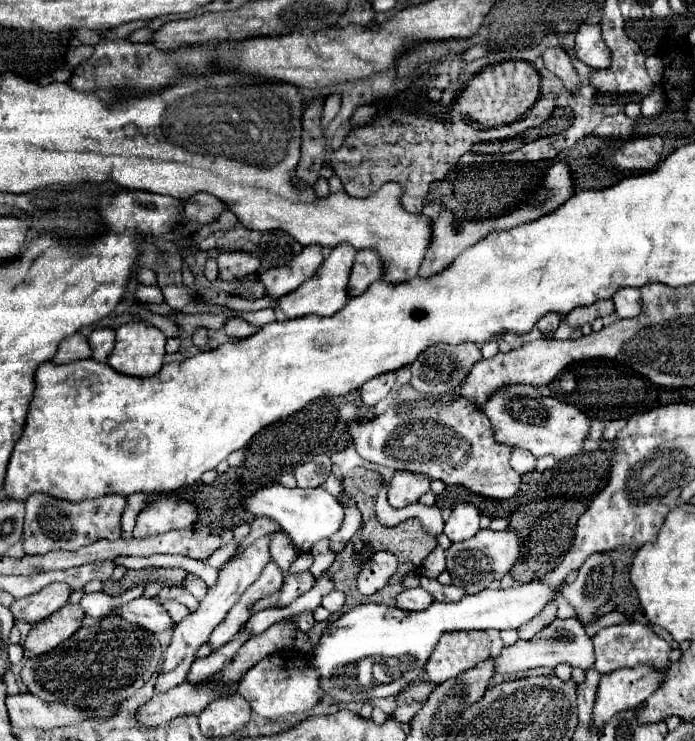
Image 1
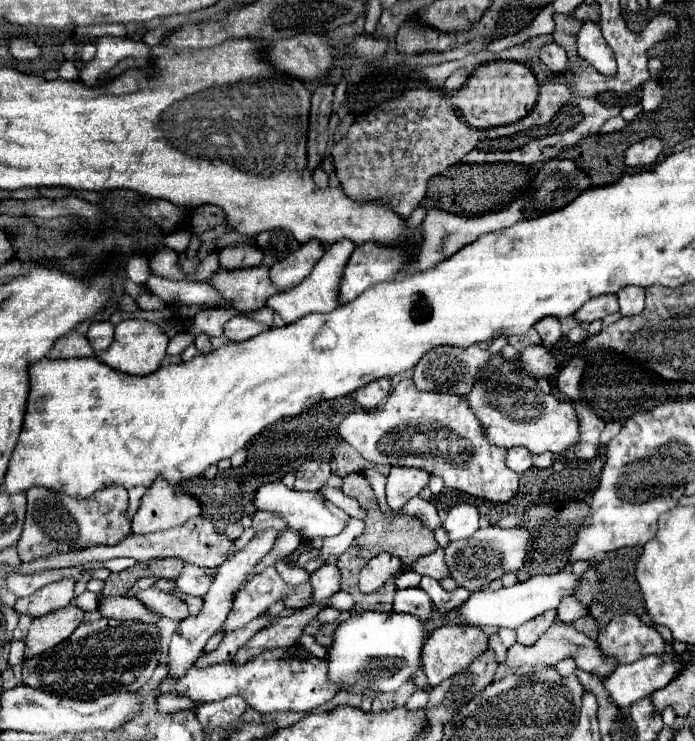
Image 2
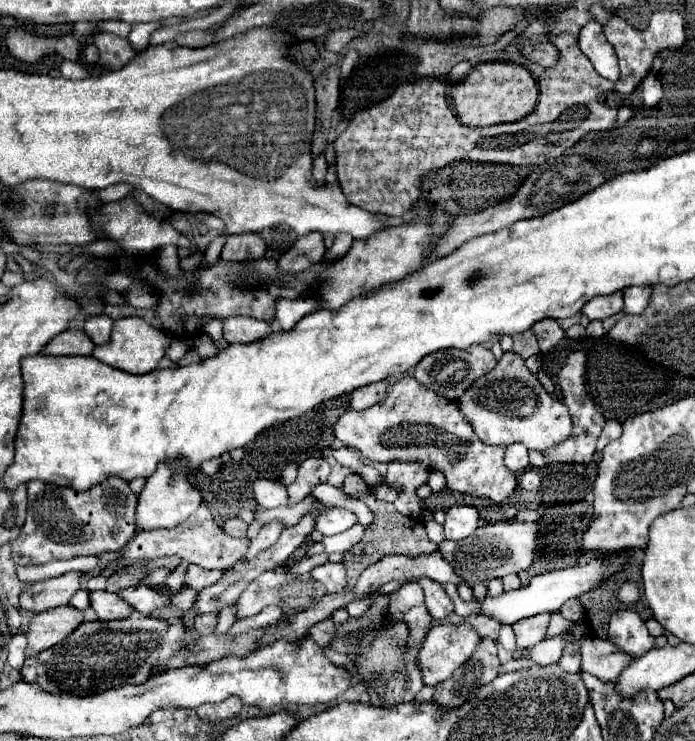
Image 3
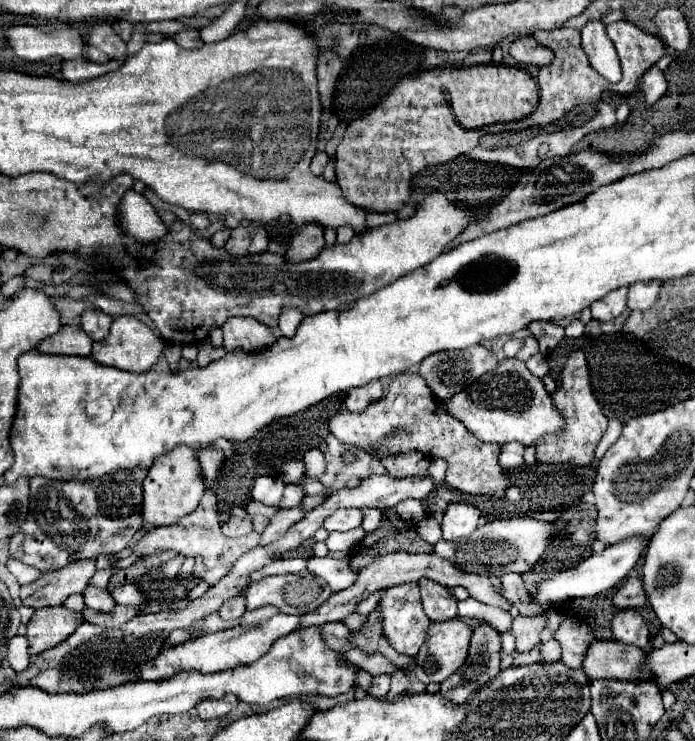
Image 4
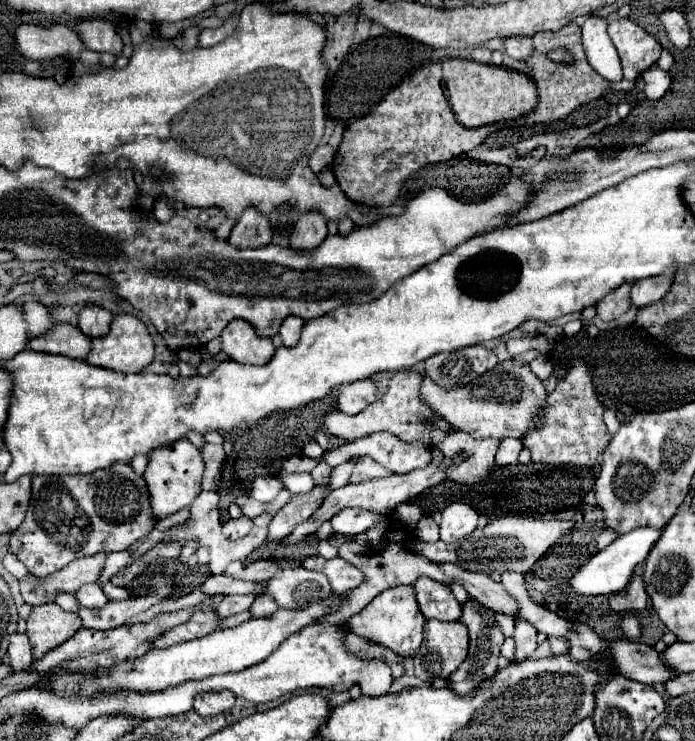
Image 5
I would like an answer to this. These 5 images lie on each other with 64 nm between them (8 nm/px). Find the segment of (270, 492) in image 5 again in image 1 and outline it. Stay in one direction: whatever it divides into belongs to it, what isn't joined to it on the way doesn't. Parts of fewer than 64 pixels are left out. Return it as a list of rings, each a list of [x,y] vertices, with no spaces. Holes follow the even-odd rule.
[[[274,484],[268,488],[260,488],[258,492],[254,492],[250,496],[232,494],[228,498],[228,508],[244,508],[244,512],[252,514],[254,518],[266,516],[266,518],[274,520],[284,532],[288,532],[296,550],[300,550],[300,552],[310,552],[310,548],[318,540],[330,538],[340,528],[342,518],[344,518],[340,502],[330,492],[326,492],[322,486],[286,488],[282,484]]]

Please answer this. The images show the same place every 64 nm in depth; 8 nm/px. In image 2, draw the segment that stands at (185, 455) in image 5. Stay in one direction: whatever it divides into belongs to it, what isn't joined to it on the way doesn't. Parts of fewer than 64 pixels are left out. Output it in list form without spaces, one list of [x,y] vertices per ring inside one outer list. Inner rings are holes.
[[[156,480],[142,496],[140,510],[132,520],[134,534],[148,534],[186,524],[200,514],[200,504],[180,488],[168,488],[164,480]]]

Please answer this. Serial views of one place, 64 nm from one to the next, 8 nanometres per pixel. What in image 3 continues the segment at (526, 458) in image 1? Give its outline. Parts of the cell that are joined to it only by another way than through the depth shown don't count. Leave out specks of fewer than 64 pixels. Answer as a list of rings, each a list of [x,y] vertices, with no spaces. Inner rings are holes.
[[[512,444],[506,448],[506,456],[504,456],[506,466],[512,472],[524,472],[530,464],[528,464],[528,450],[524,448],[524,444]]]

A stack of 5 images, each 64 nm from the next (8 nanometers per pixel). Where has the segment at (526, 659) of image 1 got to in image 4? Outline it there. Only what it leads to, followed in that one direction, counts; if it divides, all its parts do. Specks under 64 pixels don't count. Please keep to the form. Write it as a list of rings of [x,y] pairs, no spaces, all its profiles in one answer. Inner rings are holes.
[[[548,640],[548,642],[540,642],[540,662],[544,664],[552,664],[560,660],[560,644],[558,640]],[[592,640],[582,668],[590,678],[630,680],[632,672],[636,672],[636,664],[640,664],[644,656],[646,652],[640,652],[640,648],[628,648],[628,644],[616,644],[614,640]]]

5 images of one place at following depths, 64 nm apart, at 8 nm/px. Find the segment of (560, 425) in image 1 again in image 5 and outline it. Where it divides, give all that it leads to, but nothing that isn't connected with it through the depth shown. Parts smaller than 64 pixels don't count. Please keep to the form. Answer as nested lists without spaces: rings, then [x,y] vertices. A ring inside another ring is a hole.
[[[506,360],[494,366],[484,376],[476,378],[472,384],[458,390],[440,390],[432,380],[424,378],[422,384],[424,402],[434,408],[444,420],[448,420],[454,428],[468,432],[474,438],[526,438],[530,432],[540,428],[544,422],[544,404],[546,390],[538,376],[532,374],[530,366],[518,360]]]

